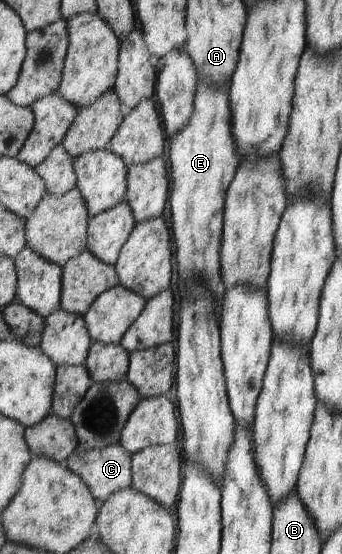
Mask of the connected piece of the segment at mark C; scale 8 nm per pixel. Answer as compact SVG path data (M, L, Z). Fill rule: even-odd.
M120 443L103 449L78 449L65 465L84 479L100 505L118 491L133 487L132 455Z

